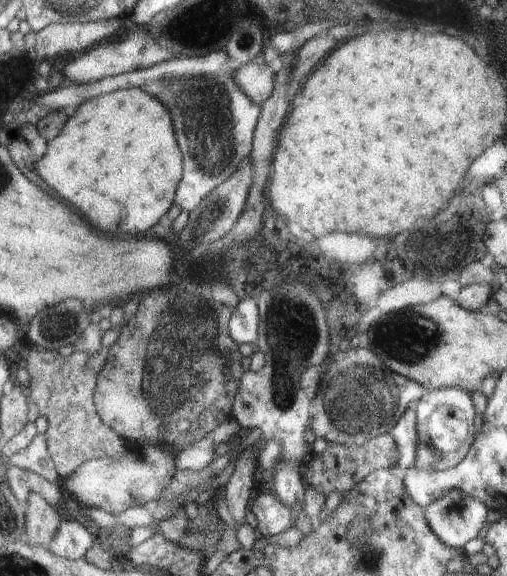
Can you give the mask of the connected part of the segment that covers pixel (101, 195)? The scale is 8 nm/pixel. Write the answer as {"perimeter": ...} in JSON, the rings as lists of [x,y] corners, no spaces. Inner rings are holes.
{"perimeter":[[[129,88],[118,89],[114,92],[91,98],[88,102],[81,104],[74,116],[70,117],[70,120],[66,122],[63,128],[63,132],[60,132],[56,138],[49,141],[48,150],[44,154],[44,158],[41,158],[36,164],[36,170],[38,174],[64,198],[68,200],[70,204],[74,204],[76,208],[80,208],[88,220],[92,224],[96,224],[98,228],[106,228],[108,232],[124,232],[124,234],[144,234],[146,230],[150,230],[152,226],[156,226],[160,222],[160,218],[174,206],[174,200],[176,200],[176,190],[180,186],[182,180],[182,170],[184,170],[184,158],[182,158],[182,152],[180,152],[180,146],[176,144],[176,128],[168,108],[156,100],[154,96],[150,96],[150,92],[142,90],[142,88]]]}

